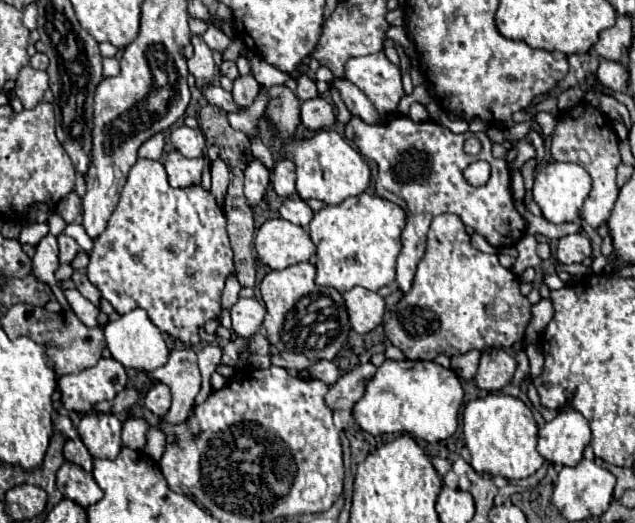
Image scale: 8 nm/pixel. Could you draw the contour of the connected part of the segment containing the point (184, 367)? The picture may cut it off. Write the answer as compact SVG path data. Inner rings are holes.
M190 347L173 349L164 367L156 371L156 379L170 387L172 407L164 415L168 423L182 423L194 405L194 397L200 391L202 377L198 369L197 354Z

